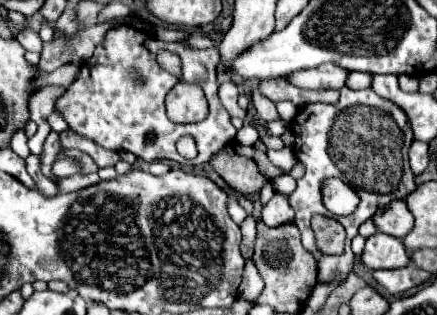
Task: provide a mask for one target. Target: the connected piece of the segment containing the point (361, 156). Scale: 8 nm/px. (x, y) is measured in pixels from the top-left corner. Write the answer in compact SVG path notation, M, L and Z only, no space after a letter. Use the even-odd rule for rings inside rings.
M370 88L366 90L340 90L340 100L336 104L306 104L300 106L294 120L290 122L294 132L294 154L306 166L306 174L298 180L296 190L288 196L294 212L296 226L302 234L302 246L310 252L316 252L314 232L310 220L314 214L332 216L346 228L346 250L342 256L318 256L318 282L344 282L352 272L354 254L350 250L352 238L358 234L362 222L372 218L378 208L386 206L396 198L406 198L406 192L414 192L414 174L408 164L408 148L412 144L412 130L406 112L400 106L386 98L378 98ZM326 178L340 178L352 186L360 198L358 208L350 216L336 216L324 208L322 202L322 182ZM404 192L404 196L402 196Z

